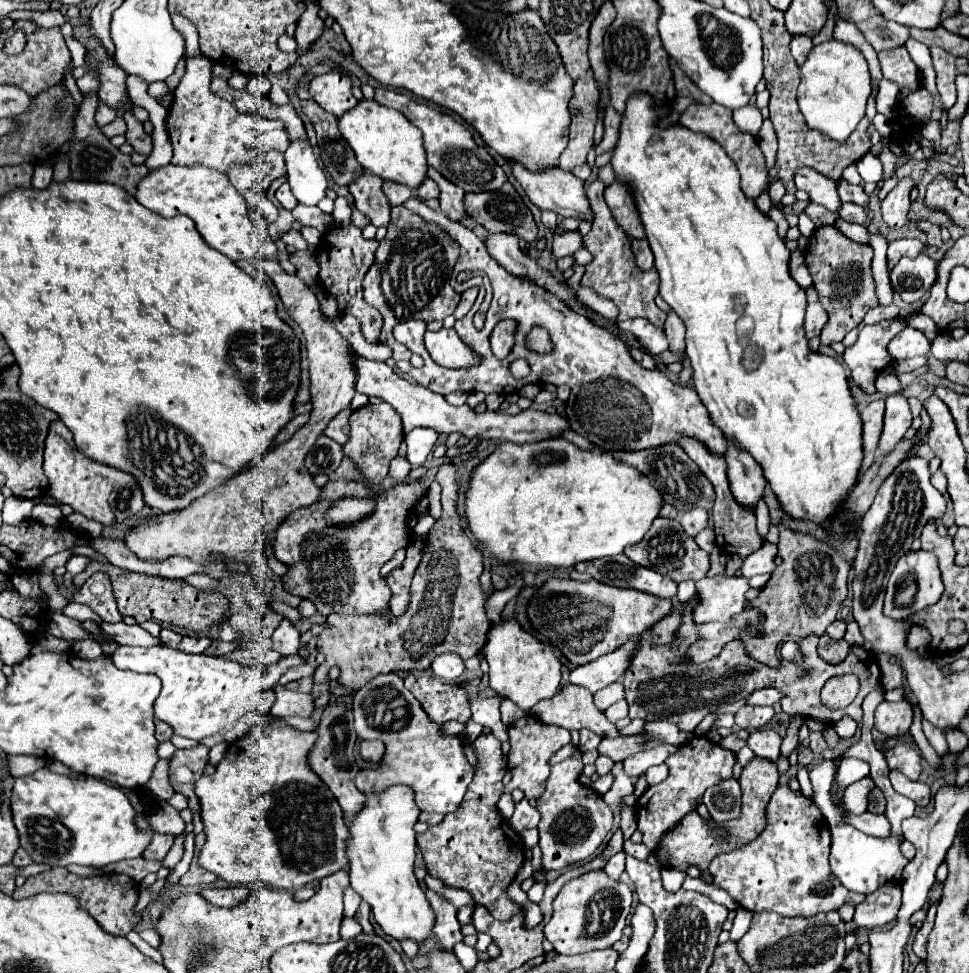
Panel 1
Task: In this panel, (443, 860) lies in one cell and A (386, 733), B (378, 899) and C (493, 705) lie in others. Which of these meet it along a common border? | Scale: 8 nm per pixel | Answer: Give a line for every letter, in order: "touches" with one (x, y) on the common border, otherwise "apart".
A: touches (463, 795)
B: touches (416, 841)
C: touches (496, 737)

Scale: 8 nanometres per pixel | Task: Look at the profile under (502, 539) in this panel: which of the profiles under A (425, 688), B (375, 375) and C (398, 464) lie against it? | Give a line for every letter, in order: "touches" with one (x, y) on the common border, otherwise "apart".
A: apart
B: touches (531, 441)
C: apart

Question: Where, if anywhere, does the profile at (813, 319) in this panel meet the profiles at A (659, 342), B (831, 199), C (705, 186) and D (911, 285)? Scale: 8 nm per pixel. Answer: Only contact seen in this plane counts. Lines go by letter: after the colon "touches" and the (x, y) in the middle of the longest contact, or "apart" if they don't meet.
A: apart
B: apart
C: touches (804, 315)
D: apart

